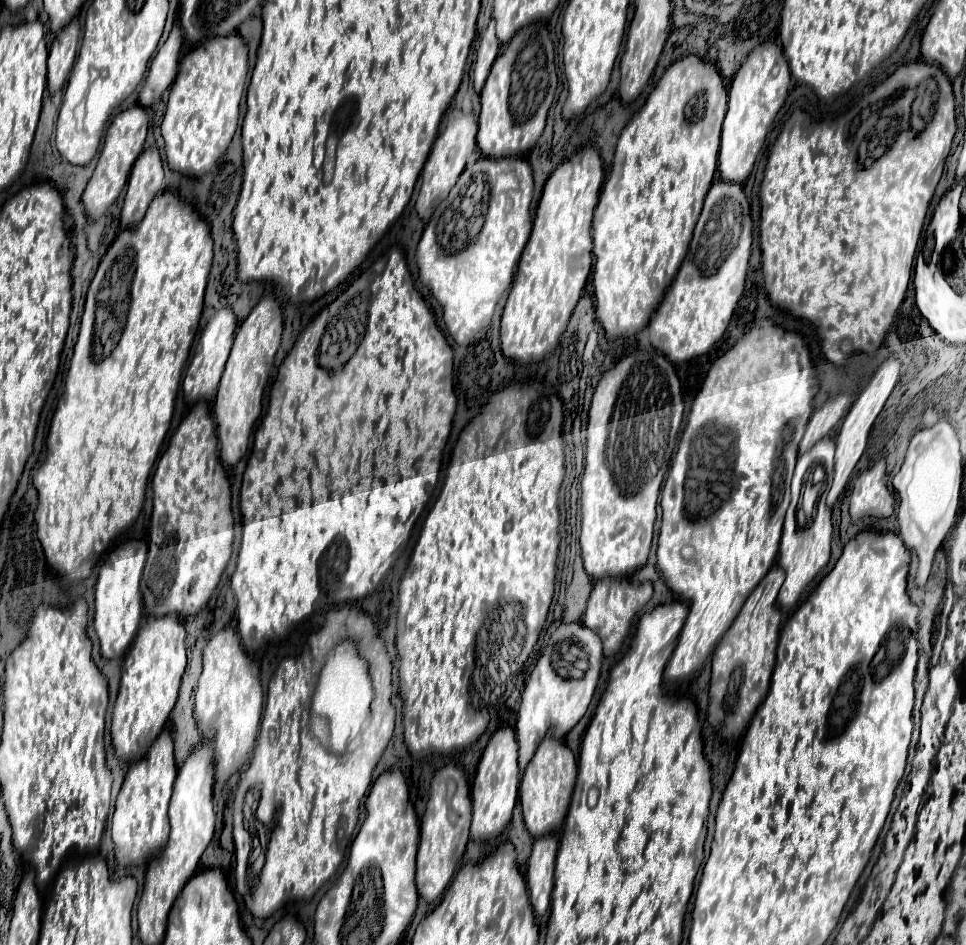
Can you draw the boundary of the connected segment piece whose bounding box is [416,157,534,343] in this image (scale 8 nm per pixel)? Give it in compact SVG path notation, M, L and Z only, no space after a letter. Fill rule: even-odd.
M482 157L474 165L464 169L464 173L460 175L458 183L452 187L448 197L458 197L458 193L466 189L466 181L470 181L474 173L486 173L486 177L490 177L490 189L494 189L494 193L490 193L490 213L486 213L486 225L482 225L482 233L478 233L478 241L474 241L474 245L470 245L466 253L458 253L458 257L442 257L442 253L438 253L438 241L434 241L434 221L428 221L416 251L420 279L426 287L430 287L432 295L442 305L446 329L456 343L474 341L476 337L470 337L470 335L490 325L494 307L502 297L502 293L510 287L520 253L532 231L530 201L532 201L534 183L532 183L530 165L518 157L512 157L512 159ZM508 171L514 171L518 179L516 191L496 187L498 175Z

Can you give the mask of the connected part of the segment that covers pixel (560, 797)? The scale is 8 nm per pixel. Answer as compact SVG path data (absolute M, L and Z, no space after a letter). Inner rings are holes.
M548 733L542 739L542 743L538 745L530 765L526 767L526 771L522 775L522 781L520 781L520 789L518 789L524 825L526 825L528 833L534 839L542 837L546 833L552 833L554 829L562 827L566 811L568 811L568 805L570 805L574 781L576 781L576 759L574 759L574 753L562 741L554 739L552 733Z

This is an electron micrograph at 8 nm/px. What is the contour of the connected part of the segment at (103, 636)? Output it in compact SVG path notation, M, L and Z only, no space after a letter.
M128 541L116 549L116 553L108 555L108 561L100 567L96 581L96 613L94 613L94 629L100 639L100 653L104 659L122 657L142 619L142 595L140 595L140 575L146 561L146 543Z

